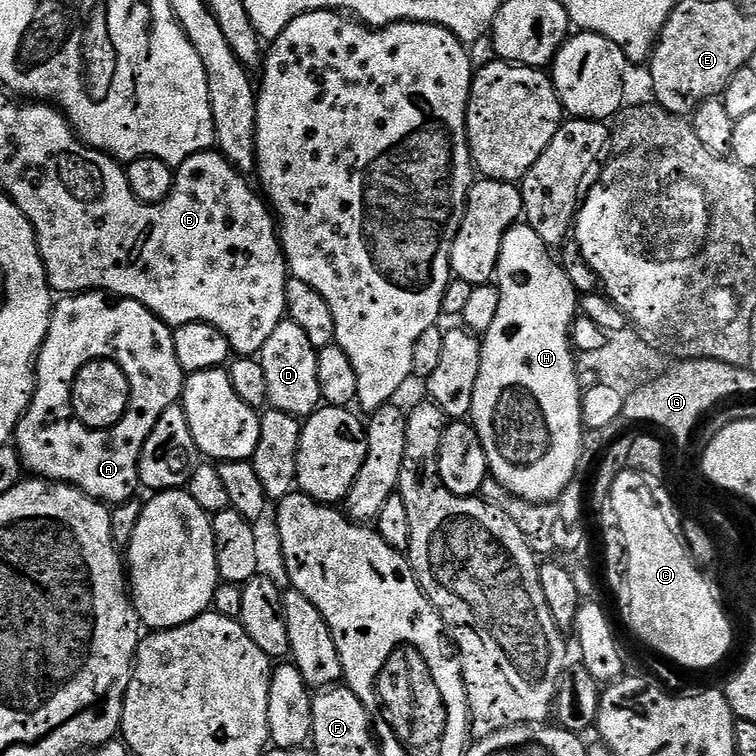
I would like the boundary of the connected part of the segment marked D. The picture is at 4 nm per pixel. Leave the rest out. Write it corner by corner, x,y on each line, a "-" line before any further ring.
285,318
278,326
274,326
274,334
266,338
258,354
262,375
266,378
268,404
271,407
297,418
307,418
321,407
317,351
310,338
306,338
302,328
294,321

